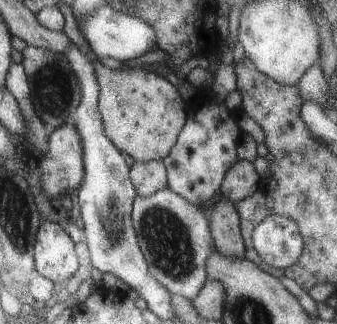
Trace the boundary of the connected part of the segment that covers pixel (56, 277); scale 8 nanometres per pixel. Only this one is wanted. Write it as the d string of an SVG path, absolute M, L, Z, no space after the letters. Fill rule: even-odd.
M42 220L35 245L35 266L39 275L58 287L64 285L79 267L75 244L65 228Z

